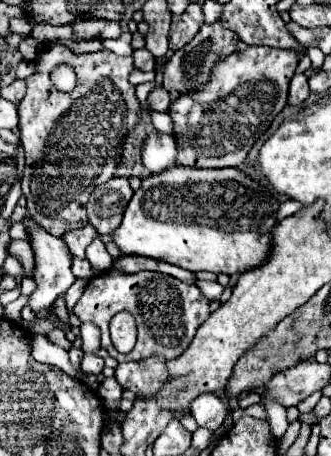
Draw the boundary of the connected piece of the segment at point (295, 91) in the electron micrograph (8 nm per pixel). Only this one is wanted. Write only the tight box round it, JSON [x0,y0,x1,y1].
[289,75,309,105]

